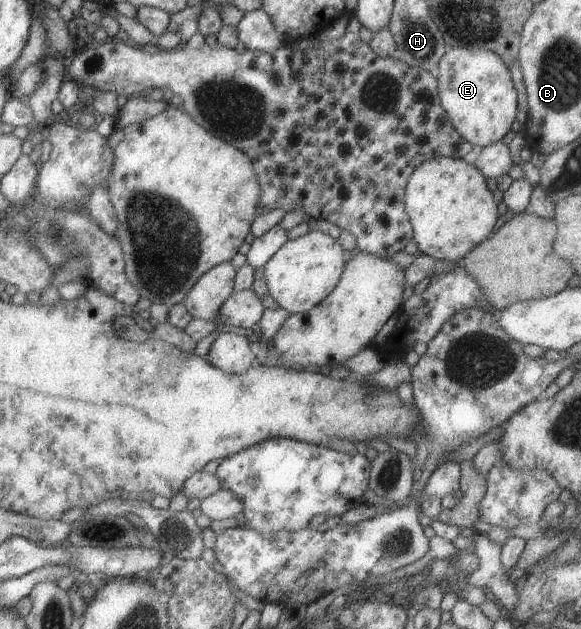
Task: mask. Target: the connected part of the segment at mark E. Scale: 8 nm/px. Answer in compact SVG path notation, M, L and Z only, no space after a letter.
M448 47L436 67L438 99L454 131L475 148L500 142L517 113L517 93L504 61L488 49Z

